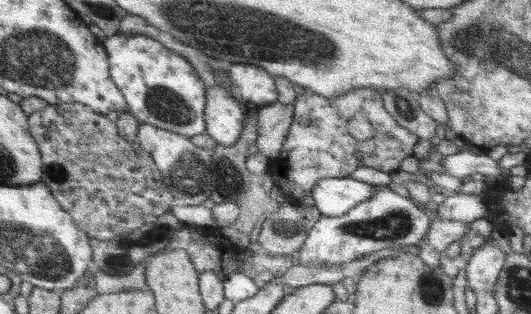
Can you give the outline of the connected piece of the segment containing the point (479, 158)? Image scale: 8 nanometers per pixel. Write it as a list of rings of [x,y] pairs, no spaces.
[[[462,149],[456,154],[444,156],[442,158],[442,167],[446,169],[446,175],[452,175],[452,177],[468,177],[474,173],[481,173],[482,175],[492,175],[500,179],[501,175],[505,175],[506,178],[510,176],[510,171],[504,173],[498,162],[490,158],[485,151],[479,150],[466,150]]]

